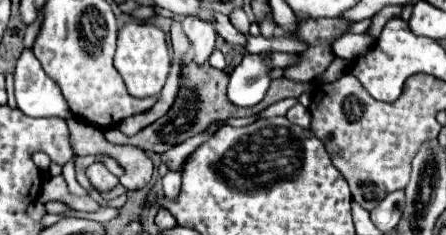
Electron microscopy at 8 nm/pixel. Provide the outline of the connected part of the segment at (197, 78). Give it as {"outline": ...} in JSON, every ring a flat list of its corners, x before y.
{"outline":[[183,59,183,67,181,67,181,83,179,83,179,93,175,97,175,103,171,105,169,113,161,119,157,119,155,123,147,125,145,129,141,129,137,135,127,137,123,135,119,129,111,129,105,133,107,141,111,143,119,143,119,145,133,145,139,147,143,151,155,151,155,153,163,153,167,149,171,149,173,145,183,143,189,137,195,137,197,133,205,131,213,121,225,121,229,117,251,117,255,113,259,113,261,109,269,107,271,103,277,103,285,97,299,97,306,92,313,92,315,82,295,83,295,81,287,81,285,77,281,79,273,79,271,81,271,89,267,91,265,101,261,101,257,107,251,109,239,109,237,105,227,103,227,81,229,81,231,73,227,69,215,69,209,63,207,65,195,65,195,61,191,59]]}

